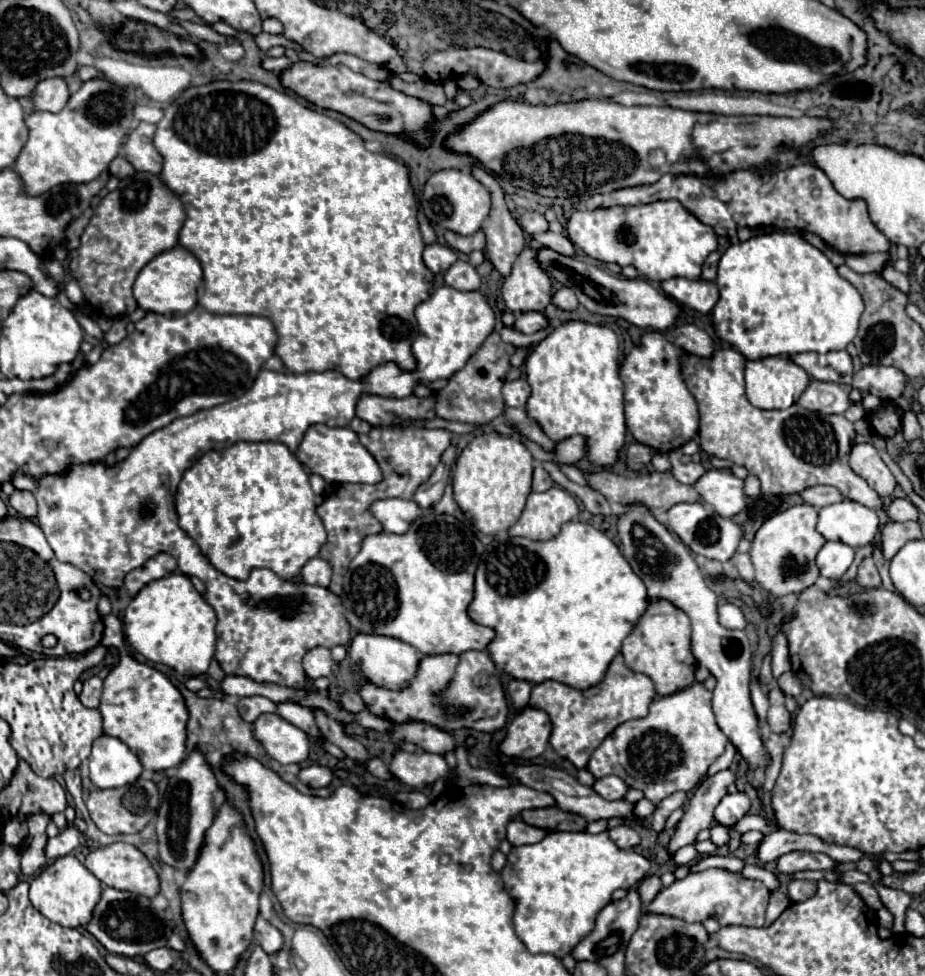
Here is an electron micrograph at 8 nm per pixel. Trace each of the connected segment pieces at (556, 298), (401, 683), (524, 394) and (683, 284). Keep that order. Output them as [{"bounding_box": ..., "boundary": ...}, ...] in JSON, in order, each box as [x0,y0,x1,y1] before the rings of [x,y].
[{"bounding_box":[552,286,578,310],"boundary":[[[566,286],[560,288],[554,296],[552,296],[552,302],[562,308],[562,310],[576,310],[578,306],[578,300],[576,300],[576,294],[572,294],[572,290],[568,290]]]},{"bounding_box":[348,634,420,690],"boundary":[[[356,634],[352,638],[352,644],[348,646],[348,656],[360,666],[368,682],[388,690],[404,688],[416,676],[418,662],[420,662],[418,650],[408,646],[406,642],[400,642],[396,638],[386,638],[386,636],[368,636],[368,634]]]},{"bounding_box":[502,378,530,406],"boundary":[[[518,378],[514,382],[508,382],[504,388],[502,388],[502,394],[504,394],[504,402],[508,406],[526,406],[526,400],[528,400],[528,394],[530,394],[530,386],[524,378]]]},{"bounding_box":[662,278,718,314],"boundary":[[[670,278],[662,282],[666,296],[676,300],[682,306],[688,306],[700,314],[708,314],[716,304],[718,290],[714,282],[688,280],[688,278]]]}]

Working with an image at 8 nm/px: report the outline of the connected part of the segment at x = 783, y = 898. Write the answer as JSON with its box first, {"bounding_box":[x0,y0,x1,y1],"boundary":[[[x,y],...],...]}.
{"bounding_box":[766,890,790,926],"boundary":[[[774,890],[770,894],[770,902],[768,902],[768,910],[766,910],[766,926],[770,926],[788,906],[790,906],[788,896],[782,894],[780,890]]]}

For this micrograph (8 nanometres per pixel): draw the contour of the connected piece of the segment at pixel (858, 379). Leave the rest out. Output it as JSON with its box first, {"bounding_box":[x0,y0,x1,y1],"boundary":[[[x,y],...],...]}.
{"bounding_box":[852,366,904,400],"boundary":[[[864,366],[860,372],[854,374],[852,380],[852,388],[866,390],[884,400],[894,400],[902,396],[904,384],[904,372],[896,370],[894,366]]]}

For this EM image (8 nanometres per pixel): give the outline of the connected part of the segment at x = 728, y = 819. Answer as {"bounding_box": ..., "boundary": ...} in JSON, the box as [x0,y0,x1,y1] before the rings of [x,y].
{"bounding_box":[714,792,750,824],"boundary":[[[736,792],[736,794],[726,794],[720,804],[714,810],[714,818],[720,824],[734,824],[738,822],[742,816],[746,816],[750,810],[750,798],[744,792]]]}

